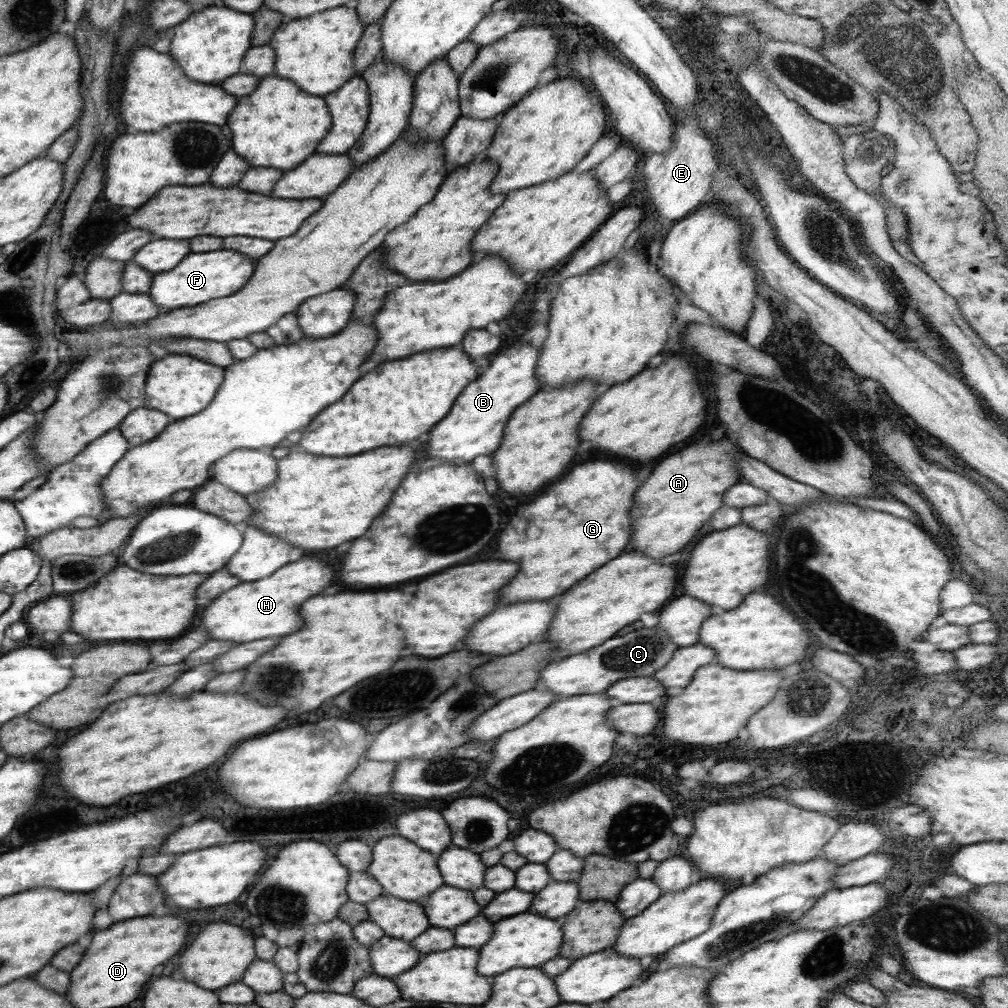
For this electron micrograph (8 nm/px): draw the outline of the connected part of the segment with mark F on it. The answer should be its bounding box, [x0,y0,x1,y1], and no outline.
[150,250,254,312]

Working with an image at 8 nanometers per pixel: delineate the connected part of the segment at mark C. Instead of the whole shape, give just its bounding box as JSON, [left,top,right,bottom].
[539,627,679,697]

